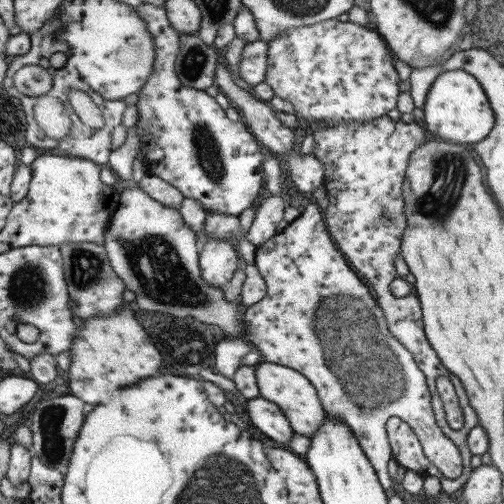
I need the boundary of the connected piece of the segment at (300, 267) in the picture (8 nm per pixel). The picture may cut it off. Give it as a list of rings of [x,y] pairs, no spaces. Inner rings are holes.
[[[311,201],[304,210],[280,234],[256,250],[254,262],[268,291],[263,300],[248,307],[245,312],[247,341],[260,351],[266,361],[287,365],[308,377],[325,414],[345,423],[353,432],[385,492],[392,492],[394,485],[386,471],[387,461],[392,458],[388,438],[384,434],[384,423],[389,416],[397,416],[397,420],[408,424],[426,459],[445,478],[457,478],[462,471],[462,460],[458,448],[435,424],[423,373],[414,364],[409,352],[387,330],[383,311],[371,290],[359,282],[355,272],[351,272],[345,264],[345,258],[335,250],[315,202]]]

